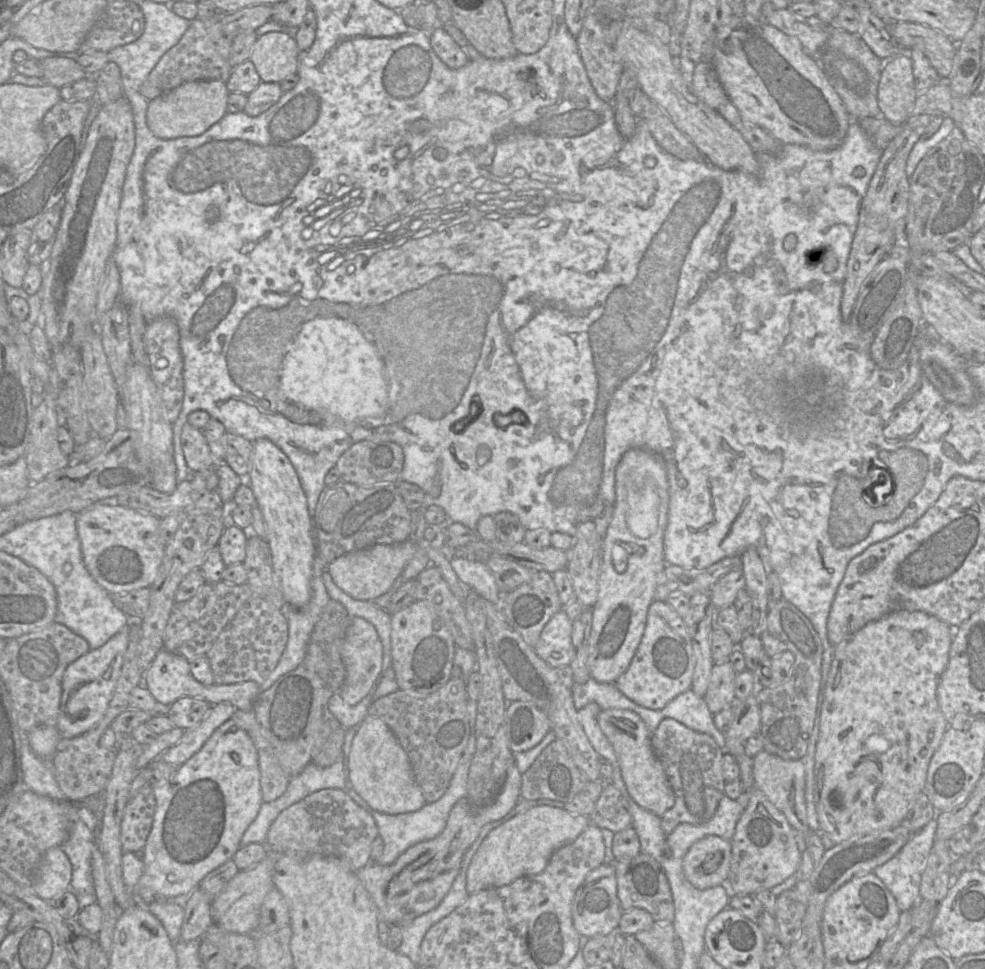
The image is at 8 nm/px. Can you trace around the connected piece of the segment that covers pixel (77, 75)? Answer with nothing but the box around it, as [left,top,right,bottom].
[41,58,88,89]

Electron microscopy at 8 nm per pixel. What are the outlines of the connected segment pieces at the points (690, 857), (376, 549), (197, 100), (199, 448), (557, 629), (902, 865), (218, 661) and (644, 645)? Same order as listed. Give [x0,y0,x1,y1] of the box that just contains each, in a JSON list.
[[683,836,731,890],[326,539,418,601],[147,80,229,139],[181,422,218,472],[533,612,572,668],[873,819,937,911],[205,595,287,685],[613,600,694,710]]

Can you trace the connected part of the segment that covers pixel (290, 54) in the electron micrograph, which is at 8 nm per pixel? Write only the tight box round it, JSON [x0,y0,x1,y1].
[249,32,300,83]

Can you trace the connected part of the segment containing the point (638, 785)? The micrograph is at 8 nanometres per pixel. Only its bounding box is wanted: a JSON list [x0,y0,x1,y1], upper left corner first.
[597,710,675,817]

